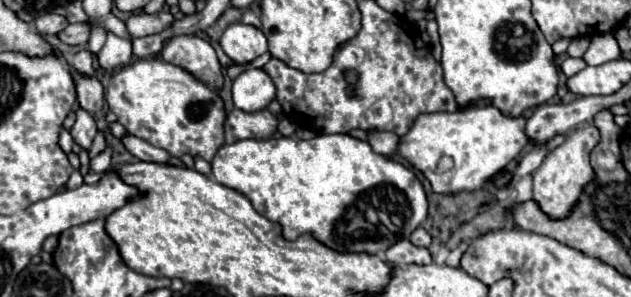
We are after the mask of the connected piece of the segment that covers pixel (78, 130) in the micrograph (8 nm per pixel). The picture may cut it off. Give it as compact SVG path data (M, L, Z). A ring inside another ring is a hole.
M80 108L80 110L76 112L76 124L74 124L72 130L70 130L74 142L78 142L82 148L88 150L88 148L92 146L92 140L94 140L94 136L96 136L96 132L98 132L98 130L96 130L94 118Z

